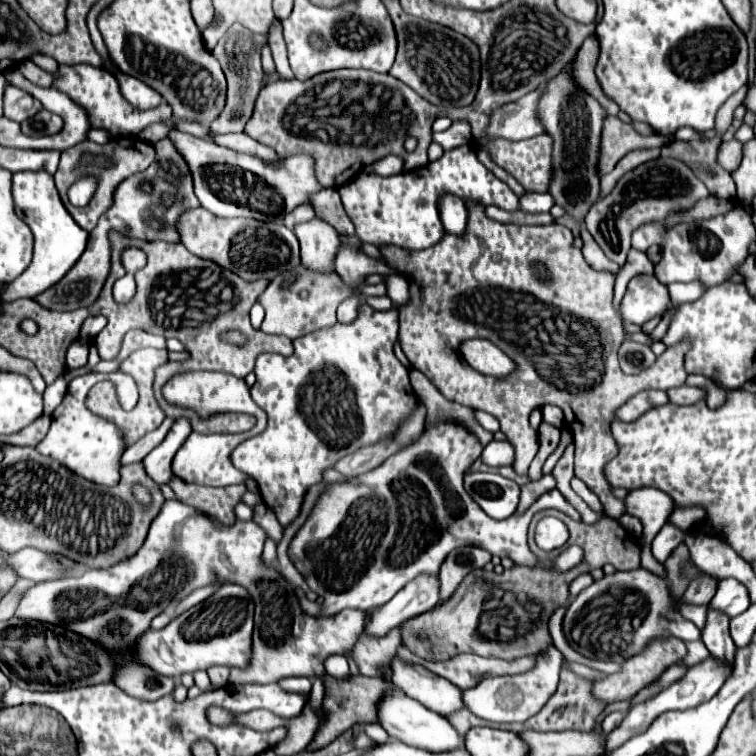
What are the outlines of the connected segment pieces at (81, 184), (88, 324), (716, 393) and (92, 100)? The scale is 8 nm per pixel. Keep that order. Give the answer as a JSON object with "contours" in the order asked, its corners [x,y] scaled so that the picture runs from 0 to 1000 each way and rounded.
{"contours":[[[[115,231],[107,234],[99,243],[91,247],[89,261],[94,266],[94,271],[99,274],[112,274],[118,269],[118,263],[126,258],[126,250],[131,245],[131,237],[126,231]]],[[[128,417],[128,419],[115,419],[112,427],[110,427],[110,433],[107,433],[107,443],[115,446],[115,448],[123,448],[123,446],[139,433],[139,427],[142,427],[142,422],[134,419],[134,417]]],[[[913,495],[907,501],[907,508],[934,515],[934,534],[939,541],[952,538],[960,529],[960,517],[947,511],[943,504],[938,500],[935,501],[930,496],[921,497],[918,495]]],[[[115,83],[94,86],[94,89],[83,86],[81,104],[73,107],[70,115],[89,123],[99,136],[112,142],[120,152],[123,168],[136,168],[149,181],[173,181],[173,179],[181,179],[187,171],[192,171],[200,163],[216,163],[216,160],[226,157],[226,139],[224,136],[213,136],[210,142],[197,144],[197,147],[184,147],[181,142],[173,142],[173,136],[168,136],[168,131],[163,131],[152,99],[136,89],[120,89]]]]}

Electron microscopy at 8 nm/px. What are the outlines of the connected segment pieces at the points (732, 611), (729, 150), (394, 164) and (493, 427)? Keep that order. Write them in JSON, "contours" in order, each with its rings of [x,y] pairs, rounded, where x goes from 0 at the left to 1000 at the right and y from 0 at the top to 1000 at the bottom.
{"contours":[[[[956,766],[951,769],[948,784],[935,803],[970,819],[972,813],[980,813],[991,800],[991,784],[980,771],[972,766]]],[[[975,184],[967,187],[956,187],[951,194],[951,216],[962,224],[962,226],[972,226],[978,221],[983,210],[983,189]]],[[[512,205],[509,210],[501,210],[496,218],[493,218],[493,229],[499,231],[525,231],[533,226],[533,210],[525,210],[525,205]]],[[[628,544],[628,554],[634,557],[634,562],[636,562],[639,567],[644,567],[644,570],[649,570],[649,573],[660,570],[660,557],[657,557],[652,549],[639,546],[639,544]]]]}

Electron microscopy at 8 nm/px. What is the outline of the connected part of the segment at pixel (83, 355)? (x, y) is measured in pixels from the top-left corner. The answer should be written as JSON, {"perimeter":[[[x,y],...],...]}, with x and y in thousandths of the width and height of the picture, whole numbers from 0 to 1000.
{"perimeter":[[[99,451],[89,462],[89,485],[91,488],[104,488],[112,485],[118,470],[118,454],[115,451]]]}

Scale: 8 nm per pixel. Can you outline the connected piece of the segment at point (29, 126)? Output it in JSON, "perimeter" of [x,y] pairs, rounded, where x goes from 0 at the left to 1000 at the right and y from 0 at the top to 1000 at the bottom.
{"perimeter":[[[62,144],[52,147],[46,155],[33,157],[28,163],[30,176],[44,179],[44,181],[54,181],[54,179],[73,179],[83,171],[83,155],[75,149],[67,149]]]}

